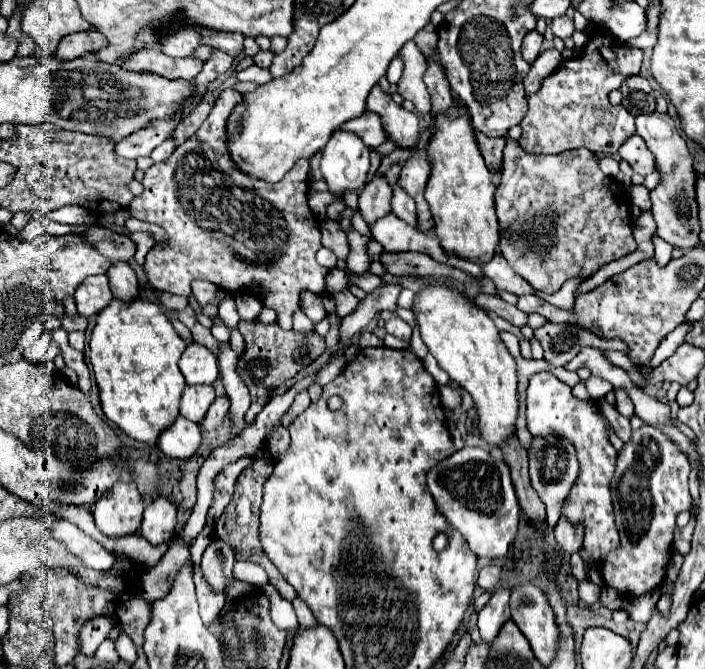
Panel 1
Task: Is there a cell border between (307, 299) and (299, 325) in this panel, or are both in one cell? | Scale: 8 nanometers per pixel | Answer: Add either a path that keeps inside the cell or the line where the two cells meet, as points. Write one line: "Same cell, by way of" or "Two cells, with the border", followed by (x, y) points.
Two cells, with the border (299, 307), (301, 307), (301, 309), (304, 311), (304, 314), (306, 314), (306, 316), (308, 316), (308, 318), (313, 322), (314, 326)

